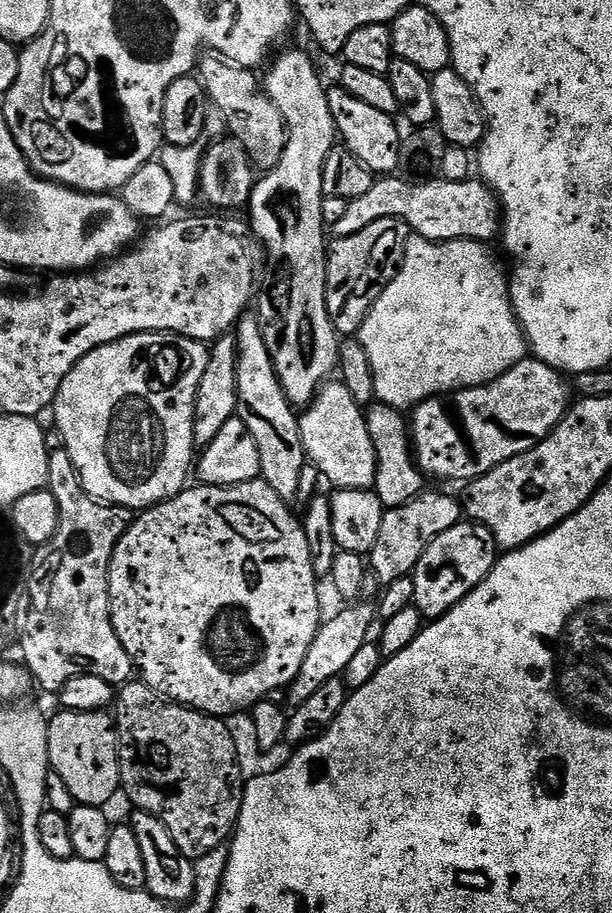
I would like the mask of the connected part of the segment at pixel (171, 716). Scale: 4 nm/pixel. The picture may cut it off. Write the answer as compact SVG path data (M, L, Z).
M143 682L123 685L119 689L115 708L114 723L120 741L120 783L123 795L132 799L131 807L157 816L166 830L170 830L174 846L178 846L178 850L182 850L182 854L194 862L216 848L225 847L236 831L246 781L240 775L234 739L224 720L166 700Z

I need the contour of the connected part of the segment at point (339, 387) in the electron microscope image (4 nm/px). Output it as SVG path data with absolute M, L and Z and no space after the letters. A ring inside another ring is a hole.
M332 378L299 413L302 446L307 463L312 464L329 480L333 489L372 490L376 487L376 451L370 442L365 409L354 402L354 394L346 390L344 381Z

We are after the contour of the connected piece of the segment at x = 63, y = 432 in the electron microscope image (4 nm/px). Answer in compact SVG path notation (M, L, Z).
M143 332L142 334L134 334L133 336L127 336L122 338L118 342L110 342L106 346L102 346L98 350L94 350L90 354L86 354L86 358L82 358L82 362L78 362L78 366L74 366L74 370L70 370L70 374L66 374L66 378L62 382L62 386L58 390L56 395L56 403L54 405L54 413L56 412L56 424L54 424L55 431L59 432L62 439L64 439L64 445L66 450L70 454L72 464L76 468L76 472L80 475L80 484L86 490L86 494L90 494L96 500L101 500L103 504L115 504L121 508L127 508L129 510L143 510L152 507L153 504L160 504L164 500L170 499L172 496L178 495L183 492L186 485L189 483L188 471L193 471L194 468L194 445L192 439L194 438L194 414L196 413L196 395L198 394L198 386L202 382L202 374L206 374L206 362L210 355L210 348L207 343L199 340L191 340L185 336L179 336L173 332Z

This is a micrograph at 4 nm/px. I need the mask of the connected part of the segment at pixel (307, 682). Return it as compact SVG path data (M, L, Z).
M356 602L351 606L344 606L344 609L337 614L333 620L325 619L321 623L318 634L314 642L310 642L310 650L306 662L302 662L302 670L297 674L296 679L290 685L293 705L306 702L310 694L322 690L325 682L330 682L330 678L335 676L343 677L346 666L350 666L354 654L363 644L369 643L372 632L372 623L377 623L378 608L372 602Z

